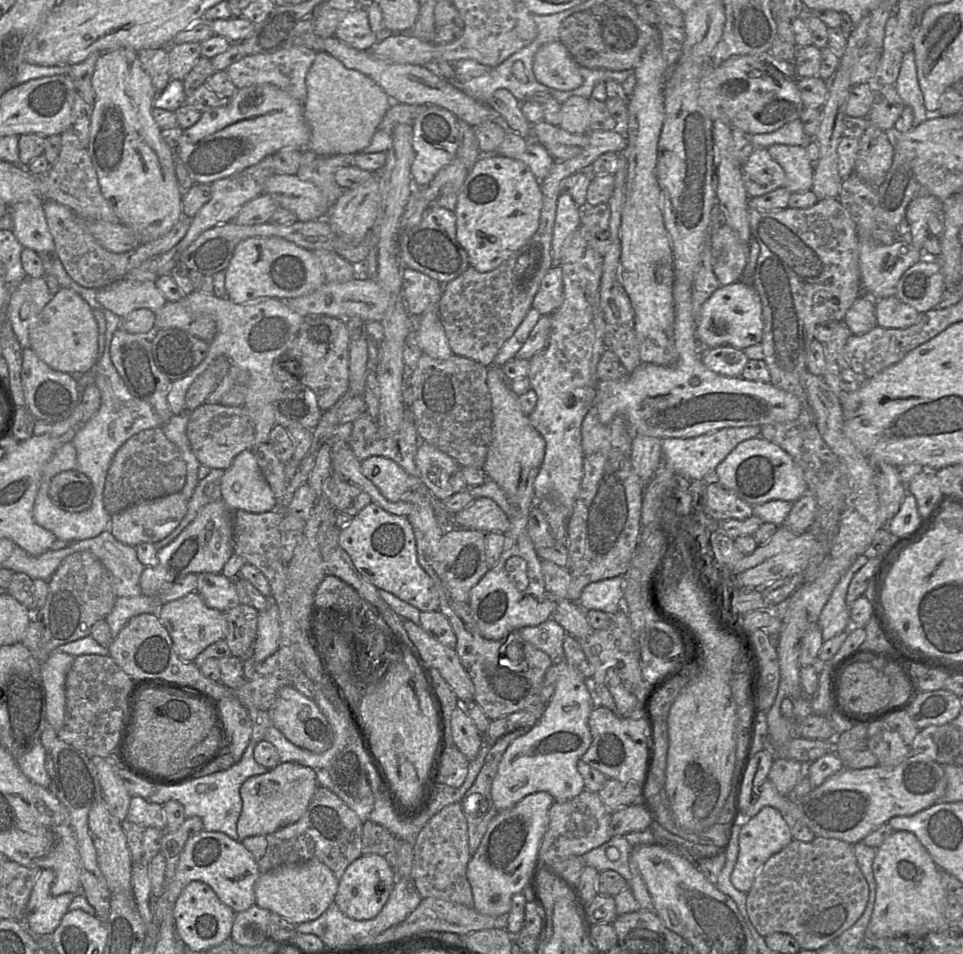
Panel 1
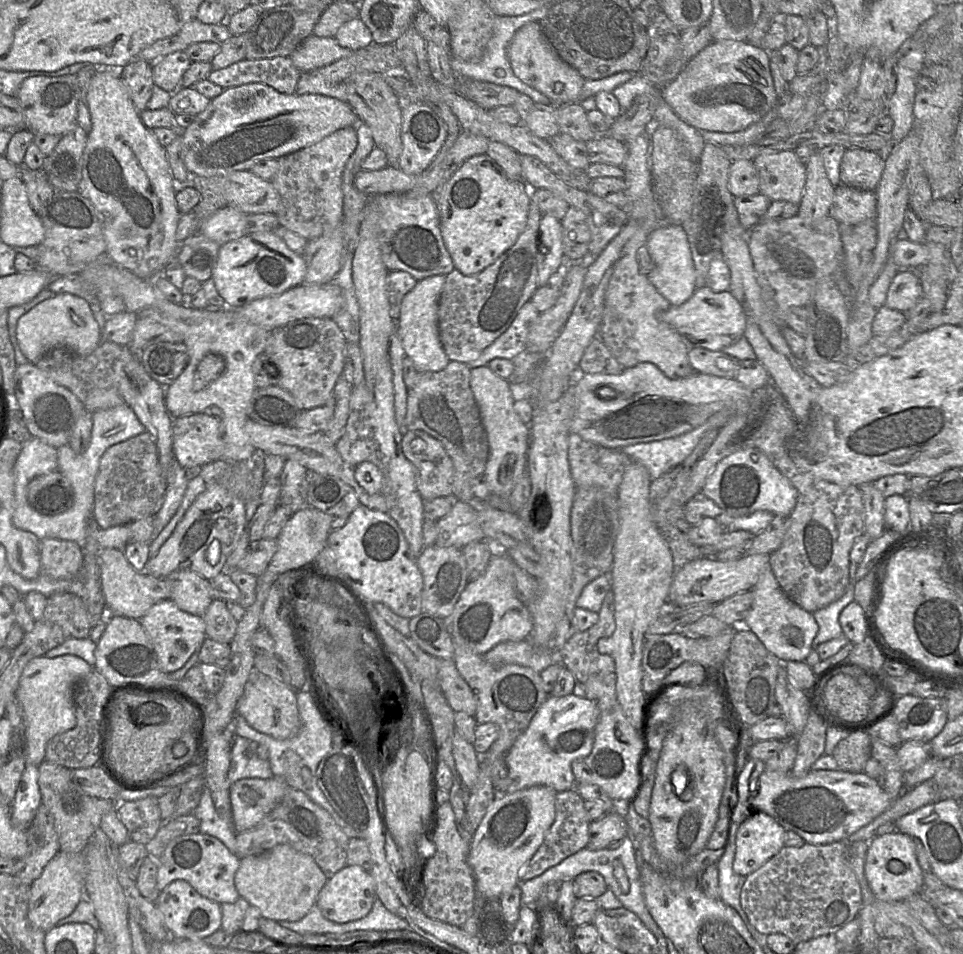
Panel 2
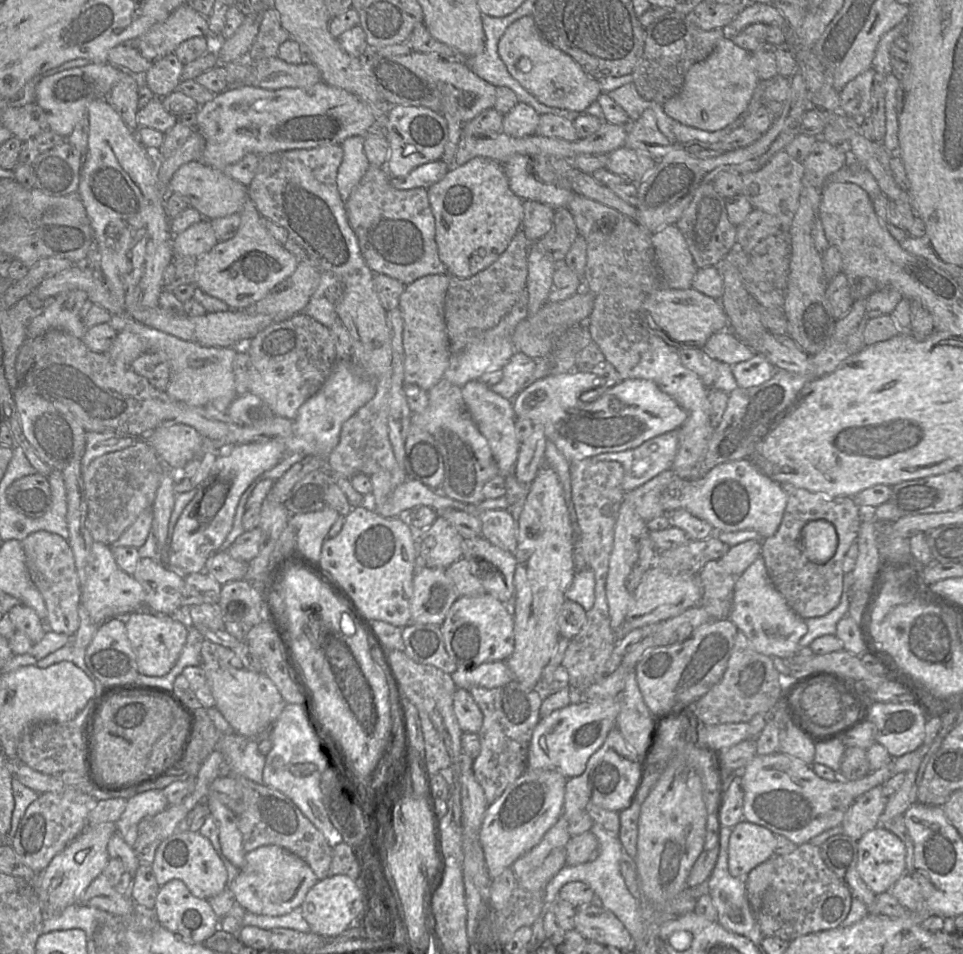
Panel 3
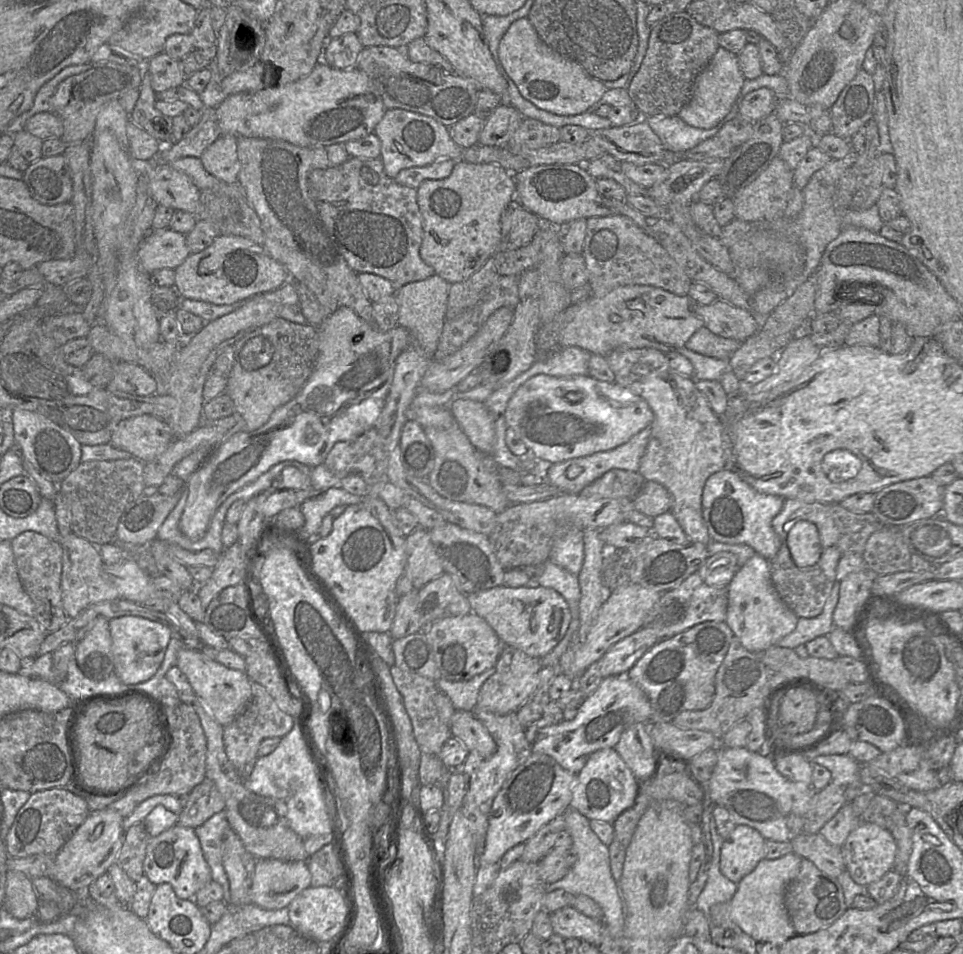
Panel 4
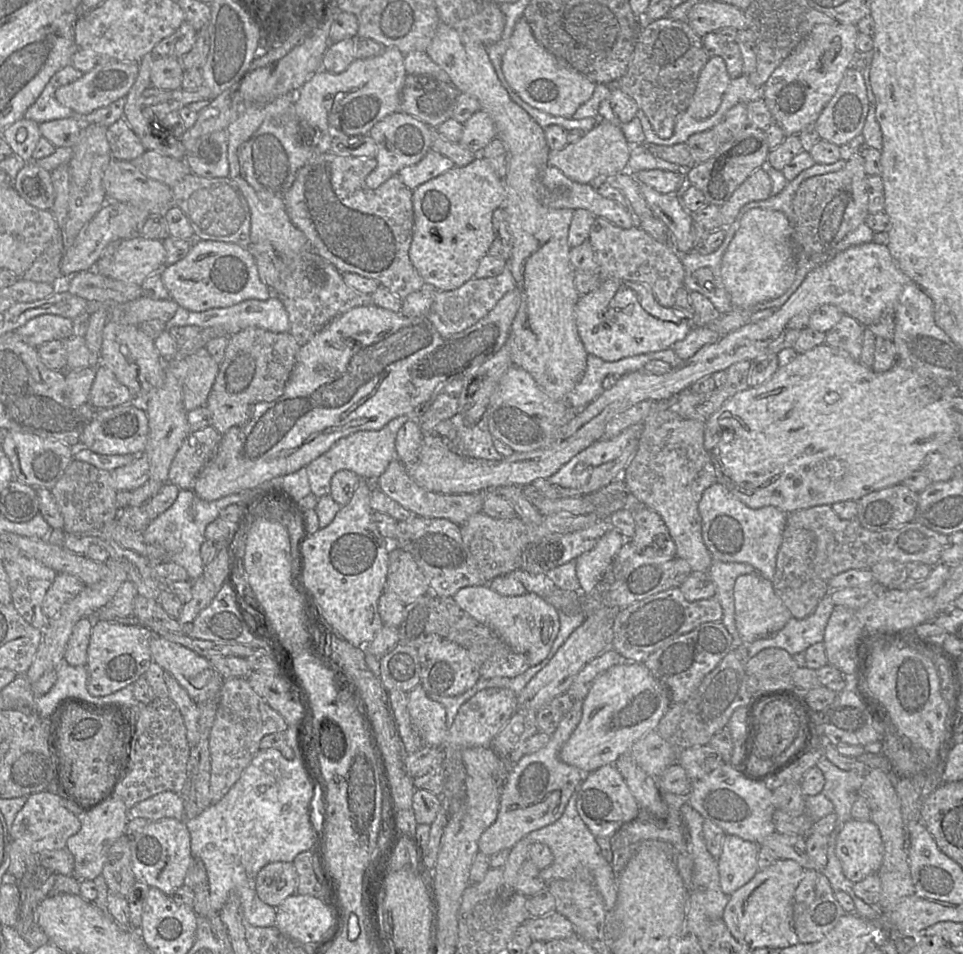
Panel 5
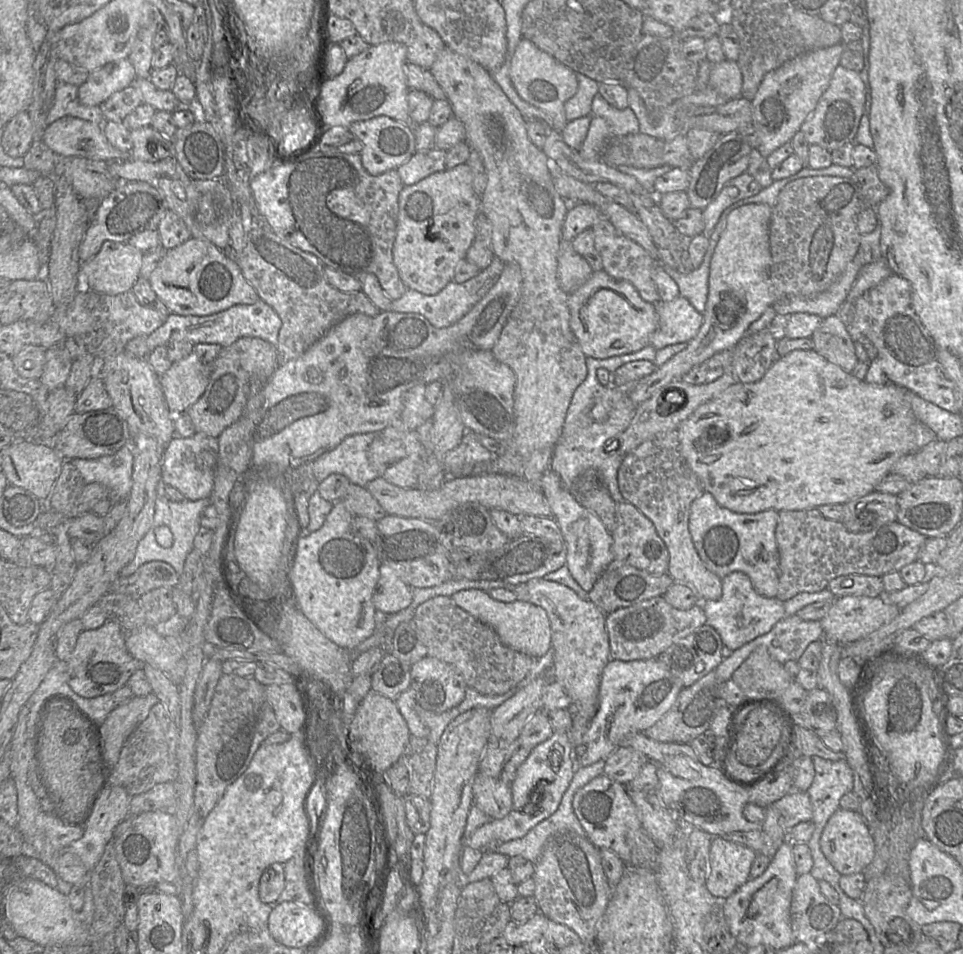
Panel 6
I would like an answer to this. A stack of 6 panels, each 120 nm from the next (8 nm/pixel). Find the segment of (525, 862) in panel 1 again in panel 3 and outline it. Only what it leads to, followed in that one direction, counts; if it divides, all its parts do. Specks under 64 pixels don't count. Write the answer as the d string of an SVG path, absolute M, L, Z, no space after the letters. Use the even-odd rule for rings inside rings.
M526 768L500 797L488 805L478 838L491 880L505 869L511 868L557 822L564 809L567 780L568 778L554 770Z

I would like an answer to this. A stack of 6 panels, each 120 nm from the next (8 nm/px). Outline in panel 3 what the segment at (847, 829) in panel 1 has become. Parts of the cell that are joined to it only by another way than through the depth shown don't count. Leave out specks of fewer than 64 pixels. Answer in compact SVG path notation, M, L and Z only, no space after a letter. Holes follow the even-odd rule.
M780 752L756 755L740 774L744 793L744 820L763 826L775 835L784 836L796 845L808 843L811 838L841 825L847 809L855 800L844 790L844 784L849 780L840 777L835 781L824 780L815 774L811 766L796 757Z

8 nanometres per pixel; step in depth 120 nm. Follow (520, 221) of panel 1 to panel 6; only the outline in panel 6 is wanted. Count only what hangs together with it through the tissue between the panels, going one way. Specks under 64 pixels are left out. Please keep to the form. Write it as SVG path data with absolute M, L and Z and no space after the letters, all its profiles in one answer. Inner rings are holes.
M467 163L436 172L414 185L404 186L399 194L399 213L393 260L405 286L422 294L439 293L453 280L456 266L464 260L475 237L475 219L481 211L481 198L473 189L473 174Z

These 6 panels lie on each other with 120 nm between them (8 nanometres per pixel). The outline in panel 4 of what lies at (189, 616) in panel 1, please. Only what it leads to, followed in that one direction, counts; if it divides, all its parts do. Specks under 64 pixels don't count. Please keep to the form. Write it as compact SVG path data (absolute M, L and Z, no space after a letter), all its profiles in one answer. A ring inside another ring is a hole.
M137 616L109 620L115 674L124 684L138 684L152 678L161 666L173 637L171 629L159 622Z

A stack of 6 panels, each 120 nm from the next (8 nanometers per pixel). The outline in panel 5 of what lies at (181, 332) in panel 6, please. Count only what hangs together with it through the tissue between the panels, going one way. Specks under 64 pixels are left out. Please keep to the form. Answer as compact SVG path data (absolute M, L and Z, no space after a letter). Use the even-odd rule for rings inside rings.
M275 296L266 300L244 300L238 304L224 308L212 308L202 312L189 311L178 307L174 316L166 322L165 329L179 326L197 326L201 330L206 328L221 328L226 335L232 335L249 327L257 327L274 333L288 332L289 318L283 303Z

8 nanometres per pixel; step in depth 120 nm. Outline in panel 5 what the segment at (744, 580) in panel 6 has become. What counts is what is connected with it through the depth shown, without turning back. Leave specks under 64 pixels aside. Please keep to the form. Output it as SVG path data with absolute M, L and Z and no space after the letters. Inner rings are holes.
M712 559L709 575L715 586L715 598L723 609L721 622L733 637L732 649L742 644L736 627L734 585L740 575L759 573L752 565L742 562L724 562Z

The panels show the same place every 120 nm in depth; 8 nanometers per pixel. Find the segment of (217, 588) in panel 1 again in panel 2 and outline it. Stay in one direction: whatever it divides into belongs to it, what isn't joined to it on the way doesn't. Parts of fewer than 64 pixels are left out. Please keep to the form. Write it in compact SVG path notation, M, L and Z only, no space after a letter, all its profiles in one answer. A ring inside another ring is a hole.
M178 571L167 577L159 577L159 578L167 578L172 580L172 592L169 599L175 602L175 604L182 610L187 613L193 615L203 615L208 606L212 603L214 598L212 597L212 586L209 579L206 579L200 576L197 573L190 571Z

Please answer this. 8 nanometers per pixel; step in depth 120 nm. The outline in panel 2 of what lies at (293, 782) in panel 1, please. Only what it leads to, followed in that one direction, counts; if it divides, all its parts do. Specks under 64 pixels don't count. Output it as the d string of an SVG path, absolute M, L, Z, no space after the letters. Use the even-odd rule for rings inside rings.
M277 776L244 778L230 785L232 823L236 833L258 825L282 800L288 785Z

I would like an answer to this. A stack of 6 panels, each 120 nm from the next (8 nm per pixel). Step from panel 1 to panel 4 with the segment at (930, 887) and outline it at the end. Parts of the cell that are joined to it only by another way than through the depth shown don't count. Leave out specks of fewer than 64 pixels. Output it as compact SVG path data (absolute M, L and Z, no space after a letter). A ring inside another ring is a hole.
M861 822L841 846L846 871L861 886L867 886L891 871L897 846L890 831Z

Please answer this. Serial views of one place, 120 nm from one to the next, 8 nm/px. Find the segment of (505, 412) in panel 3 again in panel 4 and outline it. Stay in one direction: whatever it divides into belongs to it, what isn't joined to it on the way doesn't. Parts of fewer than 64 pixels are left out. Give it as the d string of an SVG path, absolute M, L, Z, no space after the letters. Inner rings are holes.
M455 399L449 409L473 446L491 455L495 441L494 418L484 402Z

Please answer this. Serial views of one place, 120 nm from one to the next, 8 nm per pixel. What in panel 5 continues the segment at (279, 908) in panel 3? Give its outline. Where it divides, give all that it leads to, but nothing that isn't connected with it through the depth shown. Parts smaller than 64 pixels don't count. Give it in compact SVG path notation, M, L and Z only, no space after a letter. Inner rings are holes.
M272 862L257 874L256 891L266 904L277 907L296 891L298 877L290 862Z

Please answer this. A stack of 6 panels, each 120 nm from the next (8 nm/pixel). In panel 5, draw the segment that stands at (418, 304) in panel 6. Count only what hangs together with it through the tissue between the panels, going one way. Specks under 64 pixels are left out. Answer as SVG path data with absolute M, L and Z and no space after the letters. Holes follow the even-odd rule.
M507 267L497 276L487 278L473 277L454 290L435 292L426 317L442 337L450 337L478 322L505 293L515 287L516 283Z

